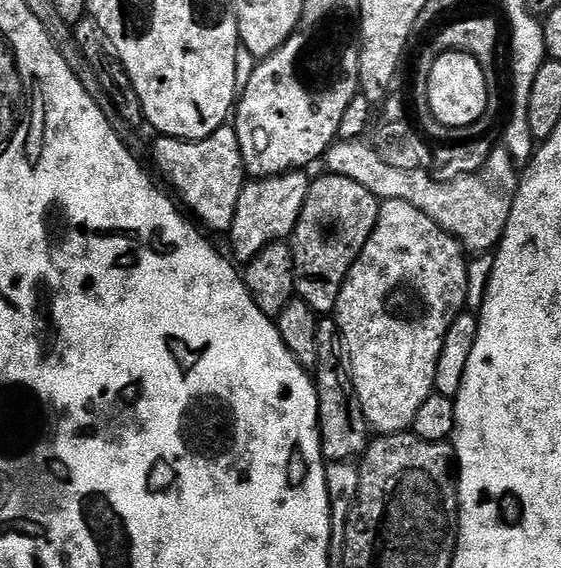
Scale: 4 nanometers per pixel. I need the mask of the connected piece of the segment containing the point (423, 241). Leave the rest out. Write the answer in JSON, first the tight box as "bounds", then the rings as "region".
{"bounds":[332,199,467,435],"region":[[[395,199],[381,200],[376,225],[360,257],[356,257],[332,312],[342,338],[348,383],[371,432],[378,435],[409,432],[420,405],[435,394],[434,382],[438,379],[438,362],[446,347],[446,334],[466,303],[466,259],[467,252],[432,217],[420,213],[416,205]]]}

